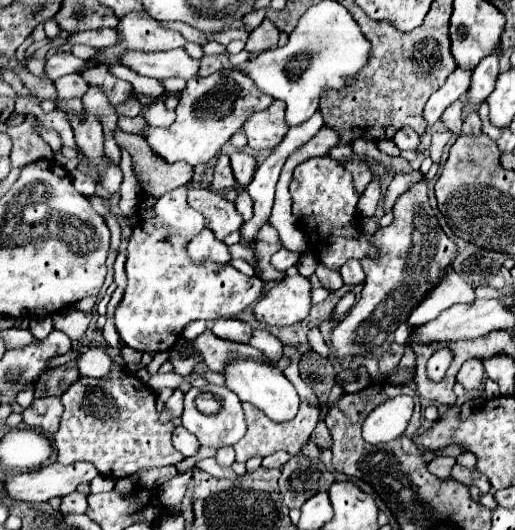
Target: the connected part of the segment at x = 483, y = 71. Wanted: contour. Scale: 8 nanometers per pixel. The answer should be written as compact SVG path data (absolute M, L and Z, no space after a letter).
M498 53L494 57L486 57L480 61L480 65L472 73L472 83L468 89L468 103L470 105L480 105L488 99L488 95L494 91L498 79Z

